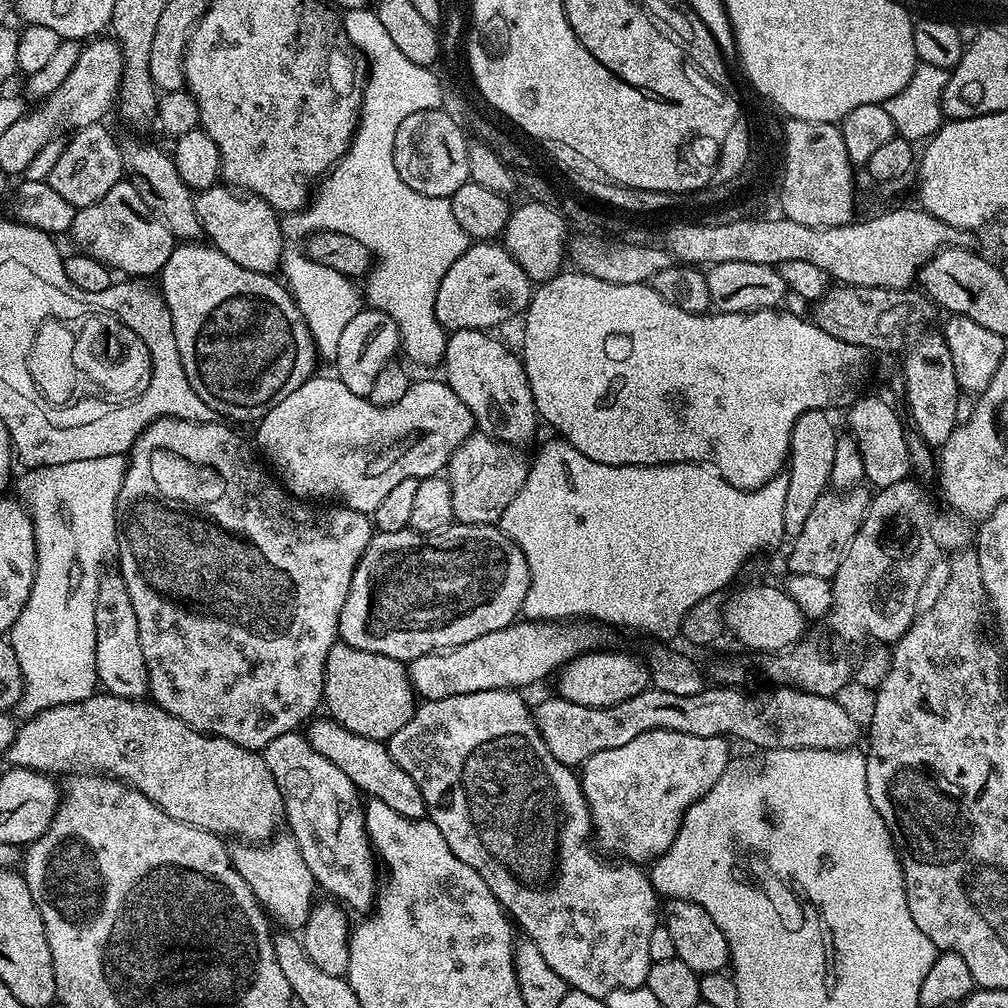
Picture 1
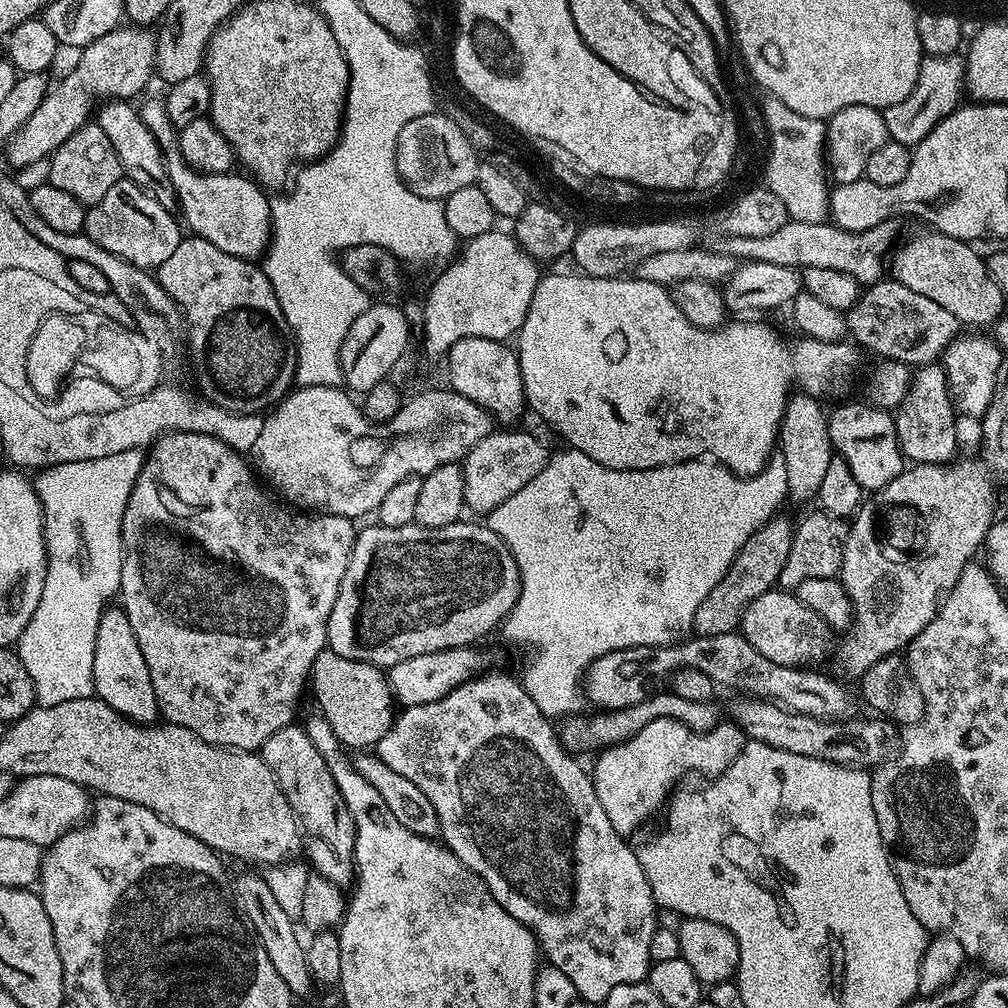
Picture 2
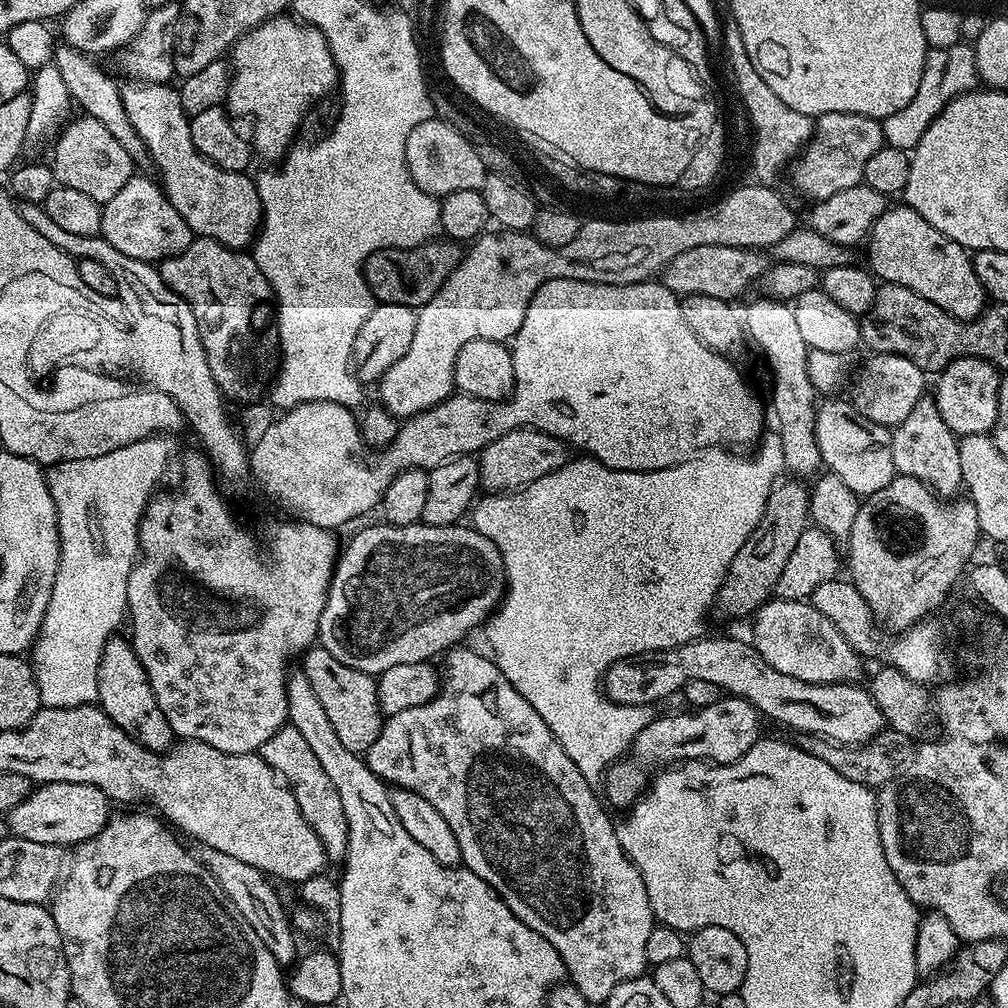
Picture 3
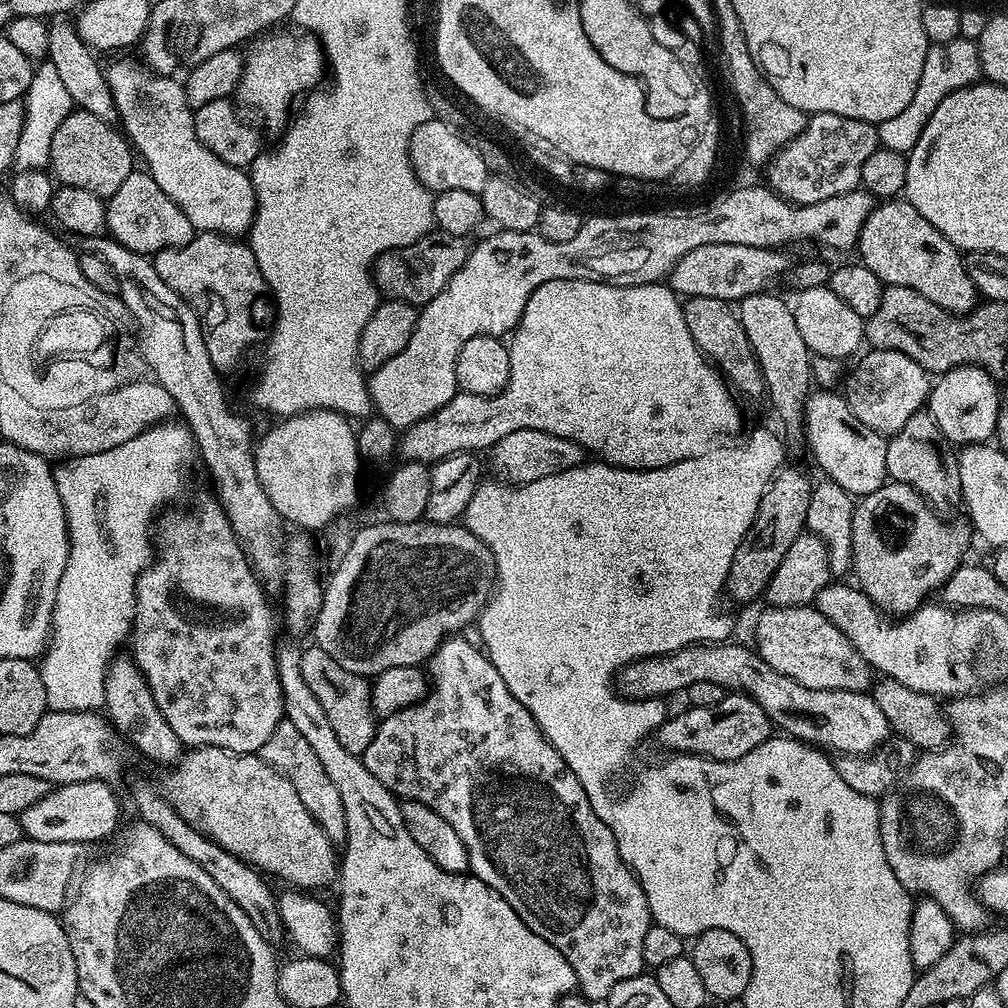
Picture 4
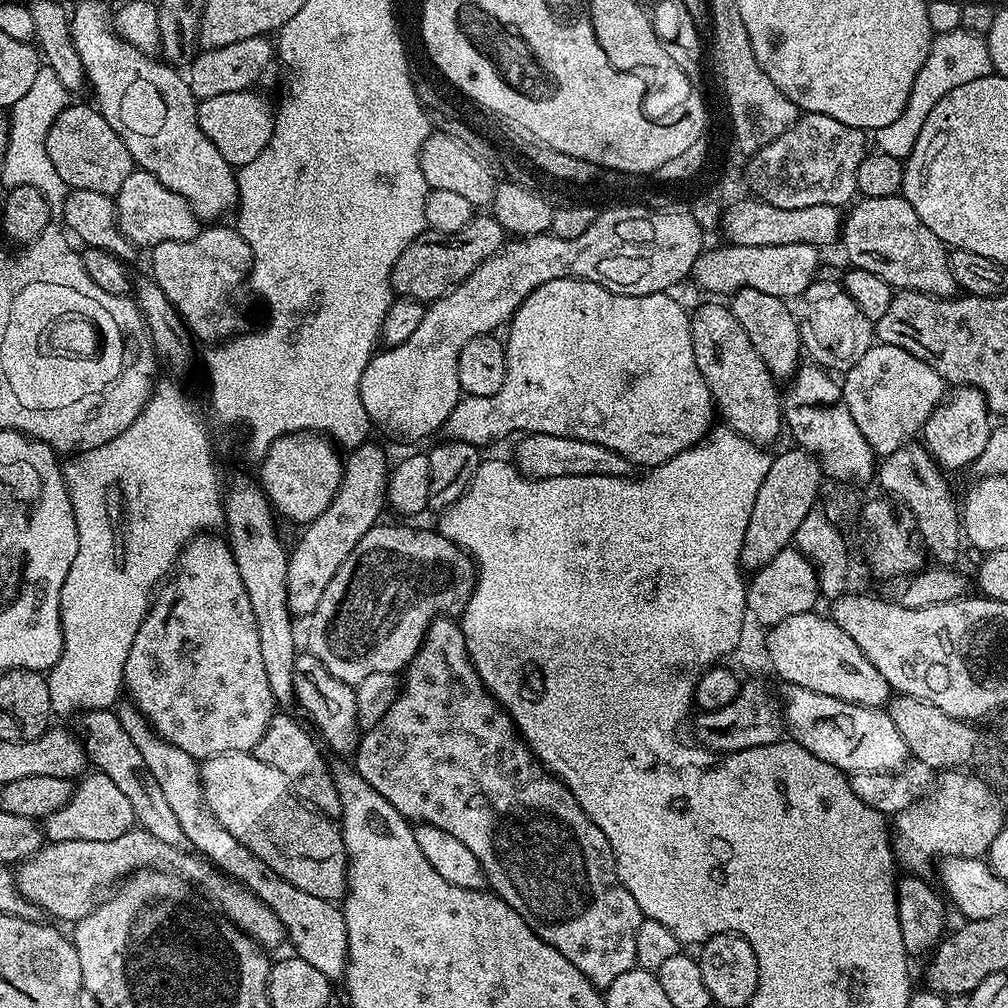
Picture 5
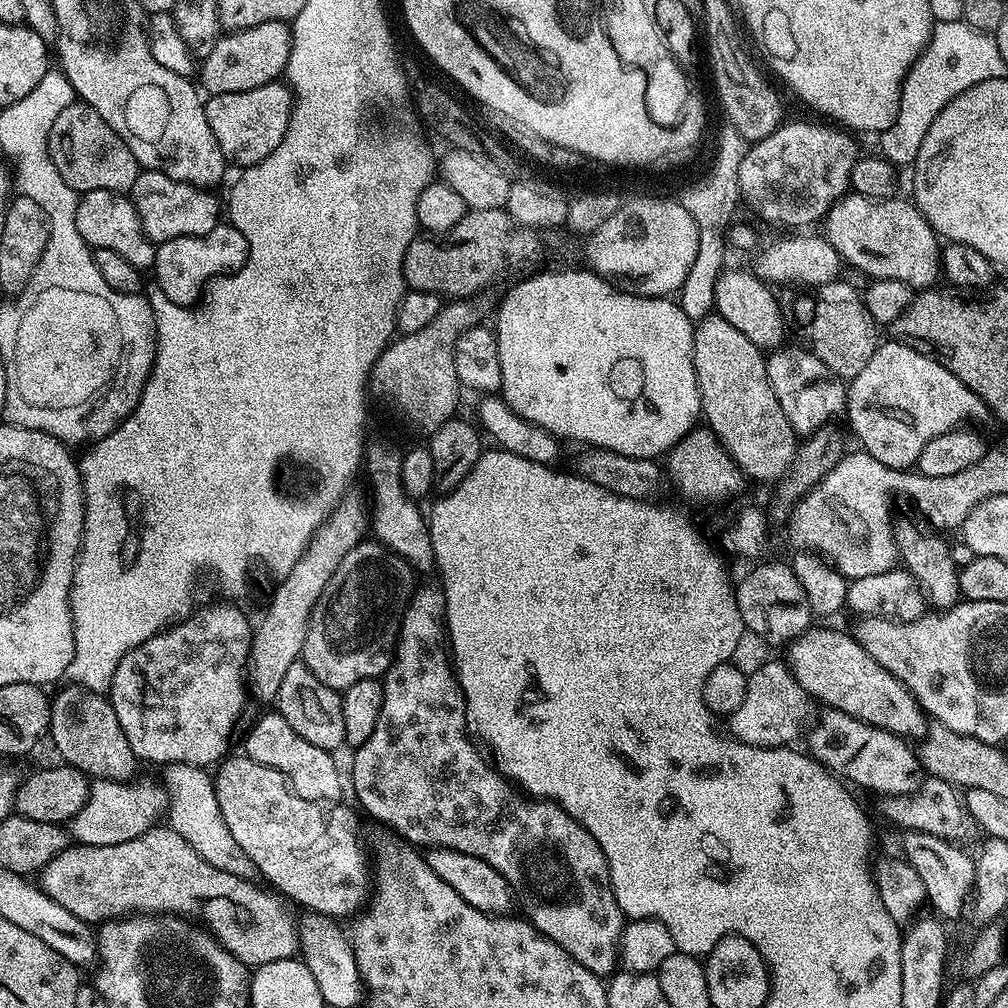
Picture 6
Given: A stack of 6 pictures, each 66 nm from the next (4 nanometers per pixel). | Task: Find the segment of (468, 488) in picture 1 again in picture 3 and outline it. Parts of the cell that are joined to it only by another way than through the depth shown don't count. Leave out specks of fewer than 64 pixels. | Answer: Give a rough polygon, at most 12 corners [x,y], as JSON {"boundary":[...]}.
{"boundary":[[534,428],[483,445],[480,483],[492,494],[557,472],[569,445]]}

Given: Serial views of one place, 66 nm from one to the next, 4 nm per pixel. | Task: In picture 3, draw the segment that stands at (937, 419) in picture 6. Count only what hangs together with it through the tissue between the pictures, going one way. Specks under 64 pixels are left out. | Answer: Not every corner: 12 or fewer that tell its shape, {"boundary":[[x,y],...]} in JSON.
{"boundary":[[869,355],[850,403],[870,422],[901,424],[925,395],[910,358]]}

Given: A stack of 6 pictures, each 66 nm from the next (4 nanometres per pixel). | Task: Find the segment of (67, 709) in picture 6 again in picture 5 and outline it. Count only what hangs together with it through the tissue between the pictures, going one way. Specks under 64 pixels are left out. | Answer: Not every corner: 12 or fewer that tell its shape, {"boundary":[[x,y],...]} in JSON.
{"boundary":[[106,708],[81,711],[87,763],[130,798],[136,824],[188,844],[138,746]]}

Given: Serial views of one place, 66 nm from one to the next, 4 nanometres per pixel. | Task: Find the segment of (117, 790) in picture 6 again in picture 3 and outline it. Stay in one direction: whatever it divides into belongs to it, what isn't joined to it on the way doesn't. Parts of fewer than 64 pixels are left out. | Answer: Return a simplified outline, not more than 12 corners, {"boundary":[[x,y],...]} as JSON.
{"boundary":[[54,782],[7,813],[26,842],[75,846],[110,819],[98,786]]}

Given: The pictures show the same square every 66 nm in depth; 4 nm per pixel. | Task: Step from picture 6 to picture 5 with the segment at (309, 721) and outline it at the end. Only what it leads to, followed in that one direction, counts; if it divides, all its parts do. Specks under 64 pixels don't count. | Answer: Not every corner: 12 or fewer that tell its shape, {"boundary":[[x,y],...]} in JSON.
{"boundary":[[311,652],[294,662],[295,703],[336,752],[355,753],[356,689]]}

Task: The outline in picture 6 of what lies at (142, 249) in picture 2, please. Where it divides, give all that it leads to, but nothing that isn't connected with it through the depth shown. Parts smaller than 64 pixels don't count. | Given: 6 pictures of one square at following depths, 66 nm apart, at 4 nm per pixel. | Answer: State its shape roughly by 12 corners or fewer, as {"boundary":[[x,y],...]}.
{"boundary":[[141,171],[130,189],[140,229],[157,246],[210,234],[211,191]]}

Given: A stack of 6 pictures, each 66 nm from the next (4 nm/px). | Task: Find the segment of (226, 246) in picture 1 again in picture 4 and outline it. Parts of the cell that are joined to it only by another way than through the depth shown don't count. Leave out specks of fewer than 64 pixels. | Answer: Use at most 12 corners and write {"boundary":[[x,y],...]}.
{"boundary":[[106,68],[119,127],[197,233],[251,229],[251,175],[194,134],[184,85]]}

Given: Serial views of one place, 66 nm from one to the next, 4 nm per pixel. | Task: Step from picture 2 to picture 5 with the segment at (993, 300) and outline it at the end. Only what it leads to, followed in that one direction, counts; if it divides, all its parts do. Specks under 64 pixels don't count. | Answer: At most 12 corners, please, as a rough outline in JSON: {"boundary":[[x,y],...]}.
{"boundary":[[903,195],[857,199],[848,264],[952,298],[949,249]]}

